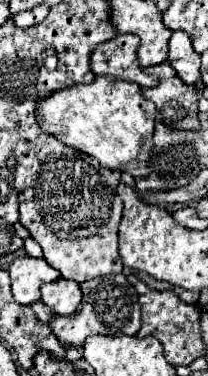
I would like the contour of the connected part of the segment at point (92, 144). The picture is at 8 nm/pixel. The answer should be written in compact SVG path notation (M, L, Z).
M99 75L89 85L75 85L75 87L71 85L63 91L49 93L35 109L35 117L37 117L39 127L45 133L57 137L61 143L65 143L69 147L75 147L75 149L95 157L103 167L127 171L135 179L147 175L147 159L149 159L149 151L153 147L155 105L151 105L151 101L147 101L141 95L139 85L135 85L131 81L121 81L115 77Z

